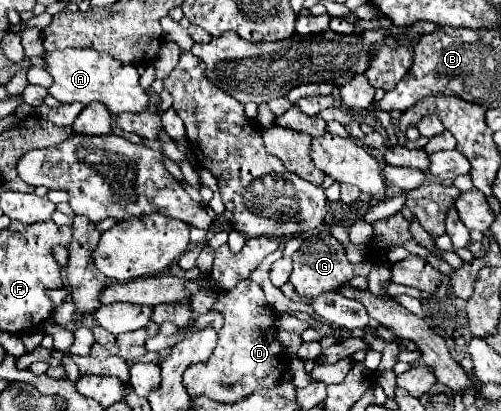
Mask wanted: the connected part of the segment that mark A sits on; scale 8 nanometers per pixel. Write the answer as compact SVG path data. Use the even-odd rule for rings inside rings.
M63 49L45 53L47 71L53 77L53 85L49 93L61 103L83 103L89 105L93 101L103 103L111 115L121 113L141 113L149 105L147 93L137 83L137 69L135 65L121 63L111 55L97 53L93 49Z

